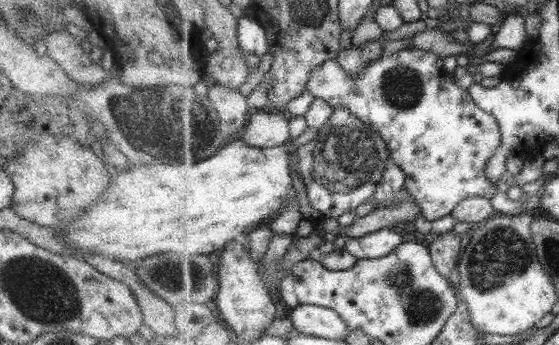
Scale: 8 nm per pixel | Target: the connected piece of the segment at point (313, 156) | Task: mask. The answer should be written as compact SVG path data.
M346 107L335 109L329 122L318 130L317 136L296 151L308 199L322 218L340 218L348 212L356 212L366 201L373 200L391 156L386 139Z

